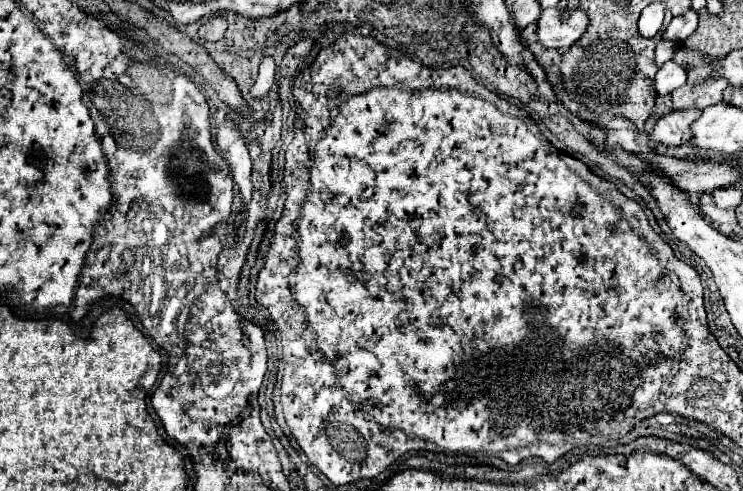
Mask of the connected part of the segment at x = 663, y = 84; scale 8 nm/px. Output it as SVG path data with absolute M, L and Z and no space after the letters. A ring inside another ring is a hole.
M667 61L655 75L655 93L667 95L673 89L681 87L685 83L685 69L683 65L677 65L675 61Z

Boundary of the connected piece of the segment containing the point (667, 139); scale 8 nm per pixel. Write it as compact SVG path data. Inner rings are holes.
M685 109L685 111L671 111L663 115L651 131L651 139L659 141L667 147L681 147L683 143L691 141L689 125L701 115L699 109Z

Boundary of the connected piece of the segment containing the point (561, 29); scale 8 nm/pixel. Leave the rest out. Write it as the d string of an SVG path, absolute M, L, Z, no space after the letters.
M549 7L541 11L537 21L537 37L545 49L569 49L587 29L587 15L581 9L575 9L569 17L569 23L561 19L557 7Z

